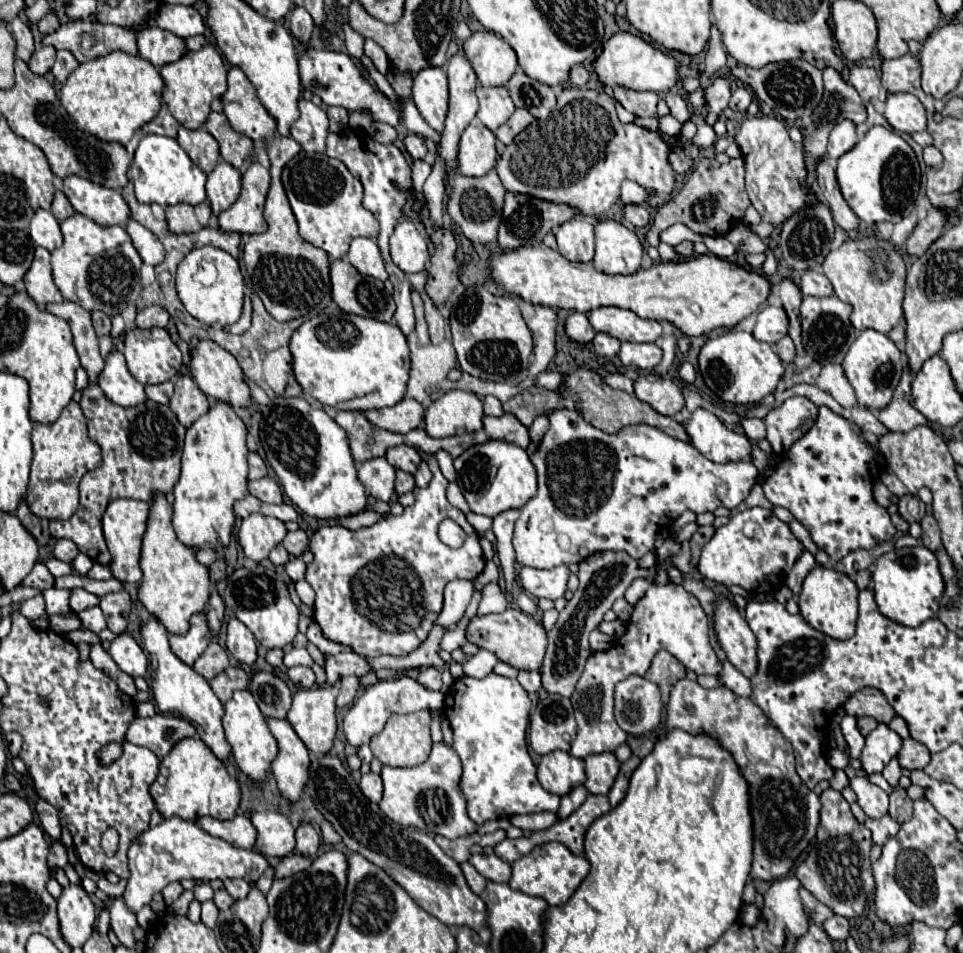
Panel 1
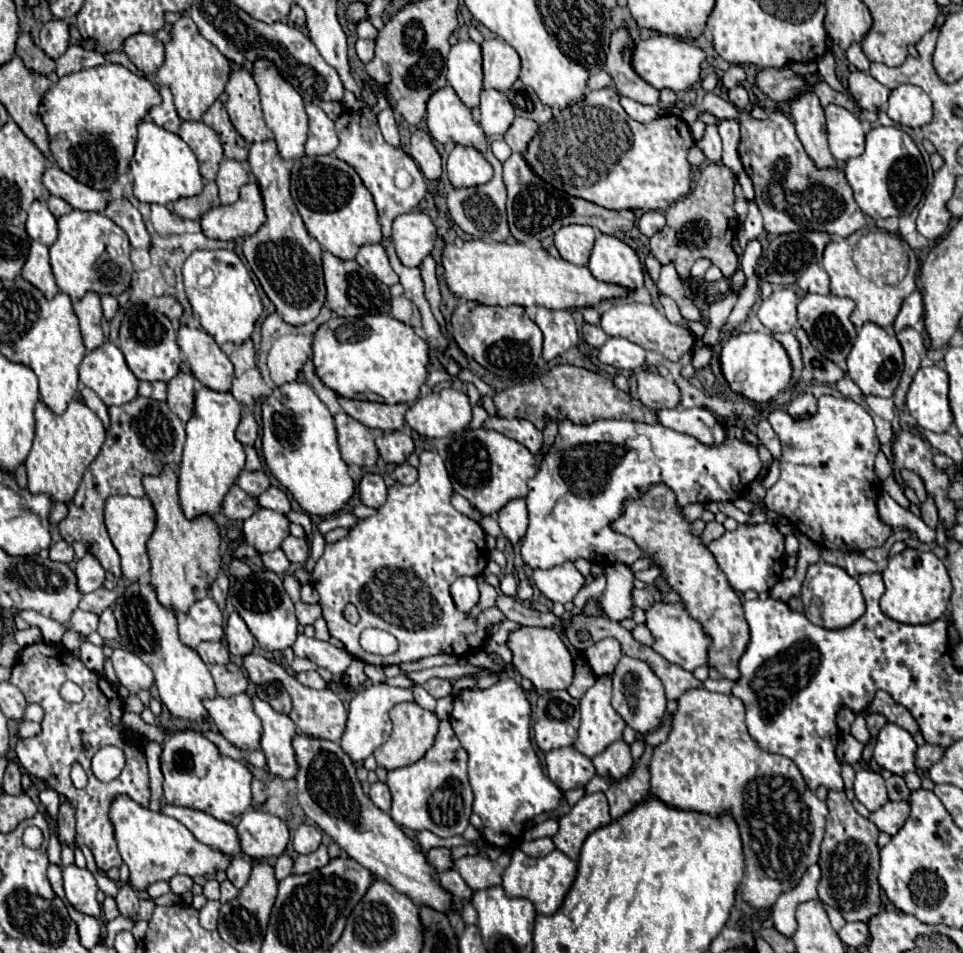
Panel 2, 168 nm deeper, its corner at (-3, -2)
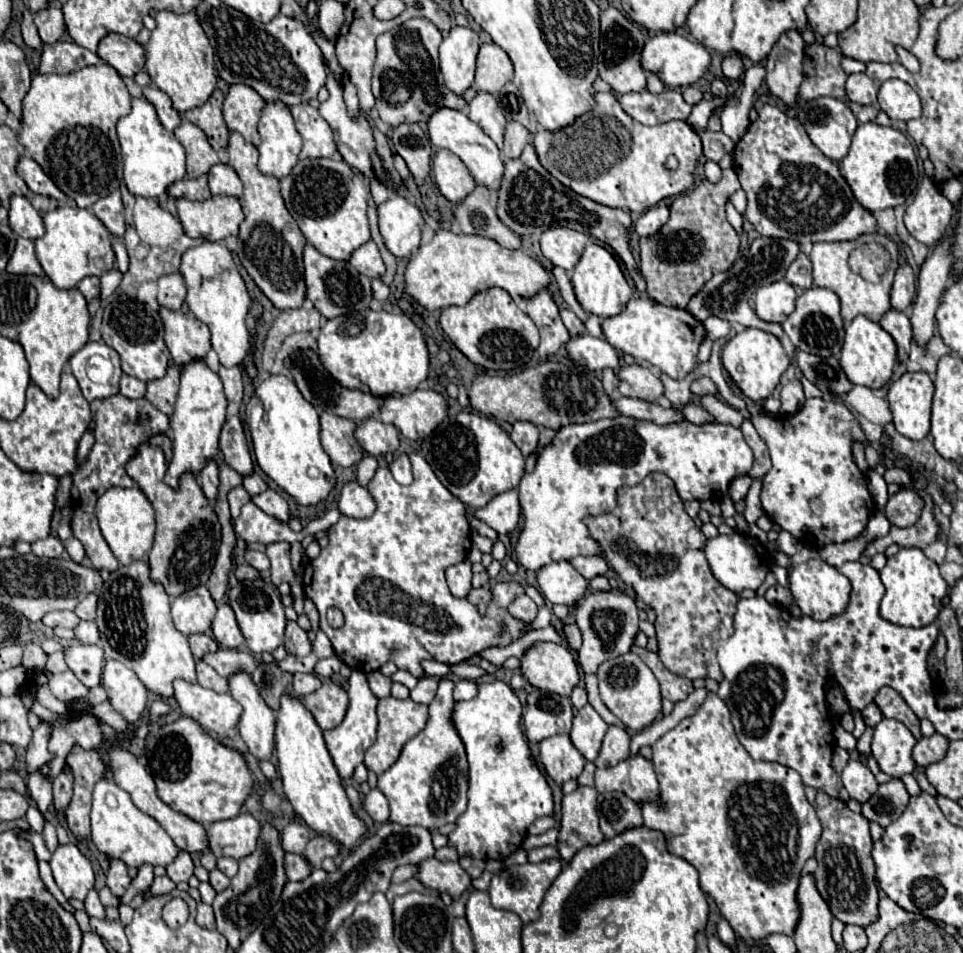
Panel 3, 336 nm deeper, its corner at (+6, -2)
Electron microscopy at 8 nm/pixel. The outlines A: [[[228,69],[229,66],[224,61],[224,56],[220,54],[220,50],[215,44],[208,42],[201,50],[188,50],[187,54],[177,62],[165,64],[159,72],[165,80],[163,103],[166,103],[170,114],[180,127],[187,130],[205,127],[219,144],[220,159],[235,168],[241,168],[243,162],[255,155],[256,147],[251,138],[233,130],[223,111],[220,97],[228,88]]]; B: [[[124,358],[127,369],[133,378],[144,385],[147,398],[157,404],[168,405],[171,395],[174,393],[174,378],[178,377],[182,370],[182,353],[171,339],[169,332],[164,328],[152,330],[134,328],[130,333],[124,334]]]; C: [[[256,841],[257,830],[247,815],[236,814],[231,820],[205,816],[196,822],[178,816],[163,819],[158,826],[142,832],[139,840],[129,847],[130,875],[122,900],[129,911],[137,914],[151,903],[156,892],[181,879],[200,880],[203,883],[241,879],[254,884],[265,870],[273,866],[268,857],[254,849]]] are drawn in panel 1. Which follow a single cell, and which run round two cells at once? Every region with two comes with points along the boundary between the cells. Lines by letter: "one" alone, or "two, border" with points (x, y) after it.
A: two, border (219, 98), (217, 97), (210, 104), (210, 111), (204, 121), (204, 126)
B: two, border (173, 379), (167, 379), (161, 383), (148, 384), (145, 387)
C: two, border (195, 822), (212, 835), (221, 837), (238, 847), (253, 848)

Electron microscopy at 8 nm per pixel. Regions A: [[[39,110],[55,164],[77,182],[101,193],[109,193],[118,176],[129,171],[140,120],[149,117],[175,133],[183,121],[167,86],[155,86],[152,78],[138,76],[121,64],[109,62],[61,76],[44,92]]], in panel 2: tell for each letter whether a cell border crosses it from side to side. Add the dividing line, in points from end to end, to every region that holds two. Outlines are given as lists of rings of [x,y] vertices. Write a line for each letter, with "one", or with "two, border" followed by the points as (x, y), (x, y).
A: two, border (157, 86), (156, 92), (160, 101), (148, 111), (147, 116)

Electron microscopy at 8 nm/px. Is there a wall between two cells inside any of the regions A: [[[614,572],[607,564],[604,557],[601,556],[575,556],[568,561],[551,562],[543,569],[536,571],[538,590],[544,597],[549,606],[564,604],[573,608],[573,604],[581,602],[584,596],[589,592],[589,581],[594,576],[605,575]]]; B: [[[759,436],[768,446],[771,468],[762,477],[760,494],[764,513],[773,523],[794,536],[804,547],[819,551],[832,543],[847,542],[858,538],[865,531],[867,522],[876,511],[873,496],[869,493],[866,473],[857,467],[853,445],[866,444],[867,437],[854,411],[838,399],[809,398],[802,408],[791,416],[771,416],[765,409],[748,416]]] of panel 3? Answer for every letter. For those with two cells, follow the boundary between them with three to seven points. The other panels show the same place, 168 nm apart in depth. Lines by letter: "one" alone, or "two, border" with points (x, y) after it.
A: two, border (568, 560), (578, 571), (588, 581)
B: one

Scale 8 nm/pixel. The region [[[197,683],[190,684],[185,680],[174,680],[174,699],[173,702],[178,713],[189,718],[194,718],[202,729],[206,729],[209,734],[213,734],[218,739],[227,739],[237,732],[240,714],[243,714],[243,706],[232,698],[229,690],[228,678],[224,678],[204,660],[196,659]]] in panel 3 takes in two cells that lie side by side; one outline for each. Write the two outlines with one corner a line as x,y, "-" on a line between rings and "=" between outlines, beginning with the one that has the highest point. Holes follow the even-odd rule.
196,659
197,683
218,693
230,693
228,678
224,678
204,660
=
174,680
173,702
178,713
194,718
202,729
218,739
227,739
237,732
243,706
230,693
218,693
200,684

